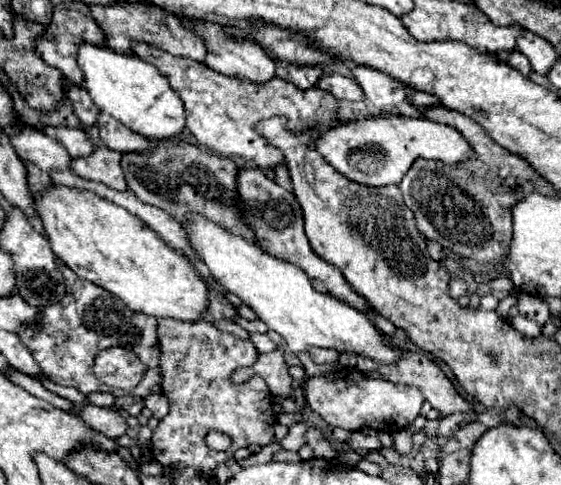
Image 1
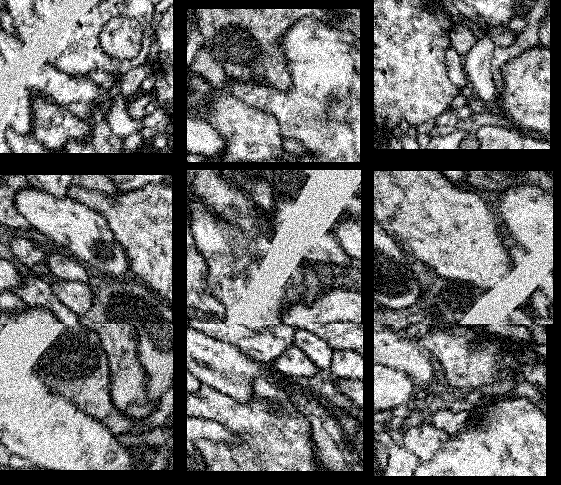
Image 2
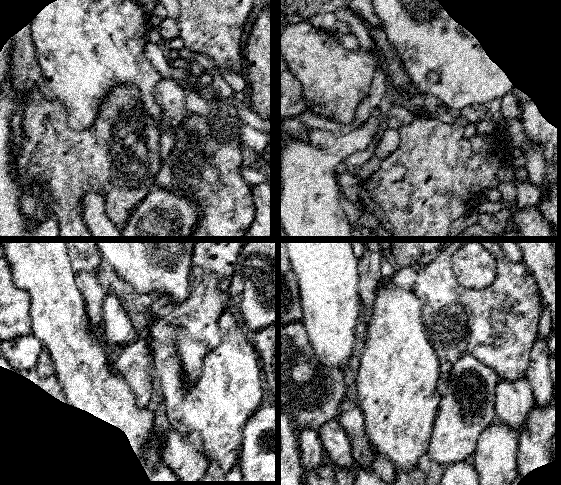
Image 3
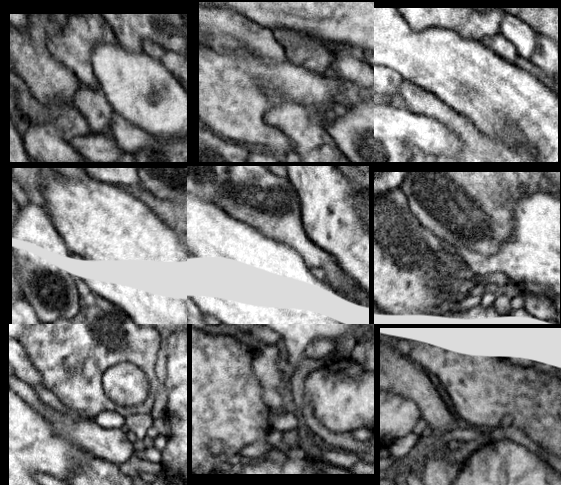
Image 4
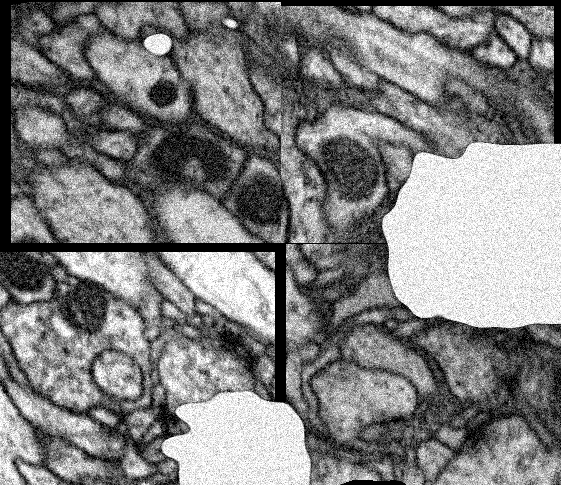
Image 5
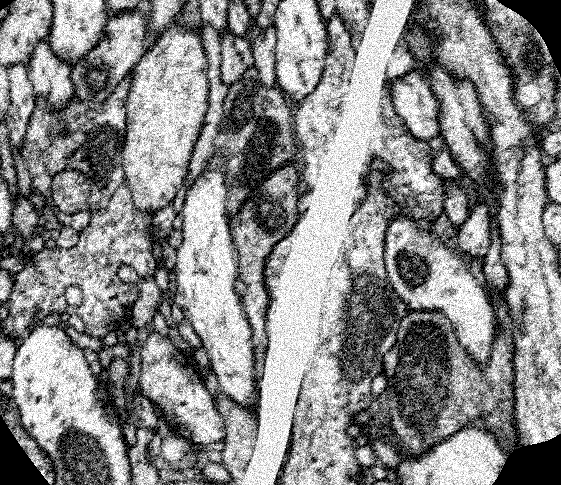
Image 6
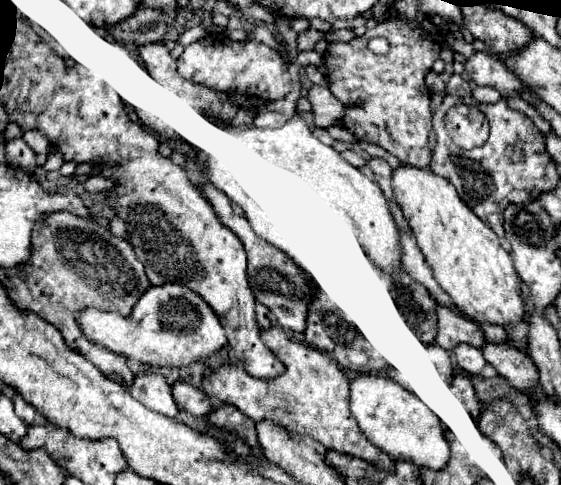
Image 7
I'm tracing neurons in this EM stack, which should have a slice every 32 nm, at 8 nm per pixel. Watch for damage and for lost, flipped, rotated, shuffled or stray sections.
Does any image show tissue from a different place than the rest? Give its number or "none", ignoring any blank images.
none

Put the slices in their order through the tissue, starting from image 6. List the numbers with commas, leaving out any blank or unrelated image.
6, 1, 7, 4, 3, 5, 2

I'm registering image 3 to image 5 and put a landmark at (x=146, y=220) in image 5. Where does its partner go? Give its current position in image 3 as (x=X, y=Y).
(x=365, y=360)

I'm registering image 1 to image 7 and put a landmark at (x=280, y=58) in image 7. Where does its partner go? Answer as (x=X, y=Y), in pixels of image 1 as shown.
(x=321, y=415)

